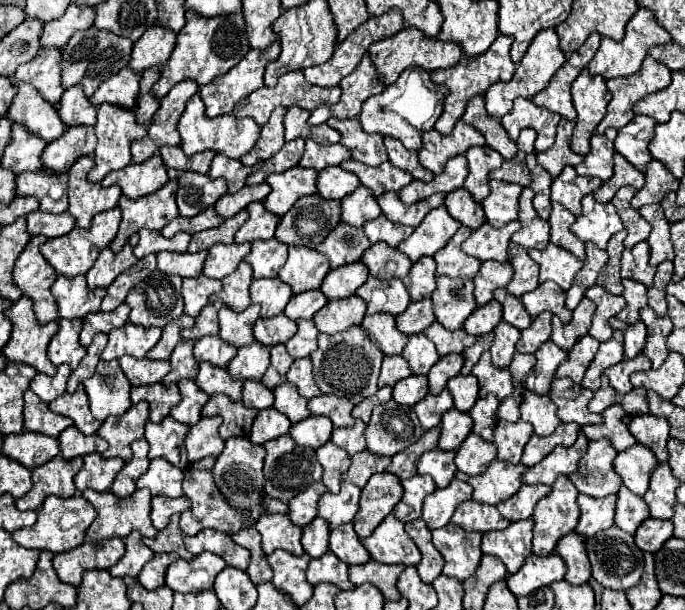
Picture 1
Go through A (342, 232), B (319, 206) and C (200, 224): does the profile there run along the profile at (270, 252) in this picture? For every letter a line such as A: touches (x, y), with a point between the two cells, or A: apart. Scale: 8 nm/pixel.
A: apart
B: touches (280, 241)
C: apart

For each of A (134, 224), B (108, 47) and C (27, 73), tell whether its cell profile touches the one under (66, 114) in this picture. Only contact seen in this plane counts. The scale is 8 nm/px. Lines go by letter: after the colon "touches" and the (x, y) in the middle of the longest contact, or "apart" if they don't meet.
A: apart
B: touches (81, 88)
C: touches (60, 96)

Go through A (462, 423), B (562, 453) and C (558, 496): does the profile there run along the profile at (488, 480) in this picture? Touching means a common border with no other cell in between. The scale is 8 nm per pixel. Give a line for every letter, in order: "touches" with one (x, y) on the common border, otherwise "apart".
A: apart
B: touches (521, 475)
C: apart

